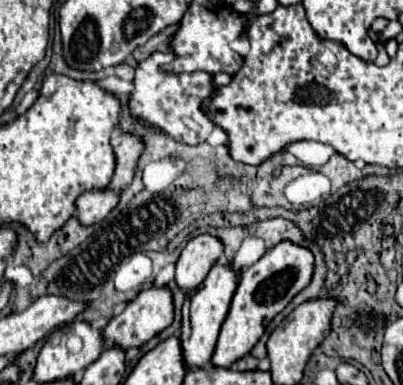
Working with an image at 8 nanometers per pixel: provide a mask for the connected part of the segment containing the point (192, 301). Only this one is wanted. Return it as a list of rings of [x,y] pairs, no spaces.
[[[215,264],[213,270],[207,274],[205,282],[191,294],[187,294],[183,308],[181,308],[181,352],[183,352],[183,362],[187,368],[205,368],[211,362],[217,334],[221,328],[221,322],[225,320],[225,314],[229,312],[229,302],[233,298],[233,290],[237,288],[239,282],[239,272],[227,266]]]

